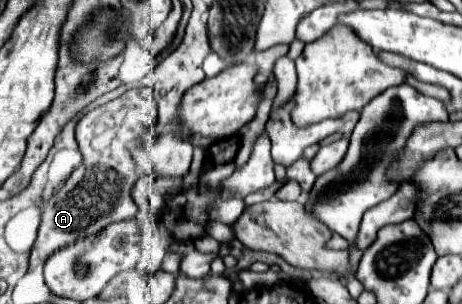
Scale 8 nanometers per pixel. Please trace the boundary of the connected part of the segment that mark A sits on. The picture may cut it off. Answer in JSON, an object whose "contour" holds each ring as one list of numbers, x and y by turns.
{"contour":[[146,87,130,89,122,97,96,107,78,121,76,139,84,155,84,165,78,167,66,185,46,201,42,209,38,239,30,253,30,269,46,261,46,257,60,247,70,245,84,235,94,235,114,221,136,217,138,207,130,197,130,189,136,183,138,173,128,145,132,145,136,141,136,135,140,135,142,129,154,121,156,103,152,99,152,91]]}

